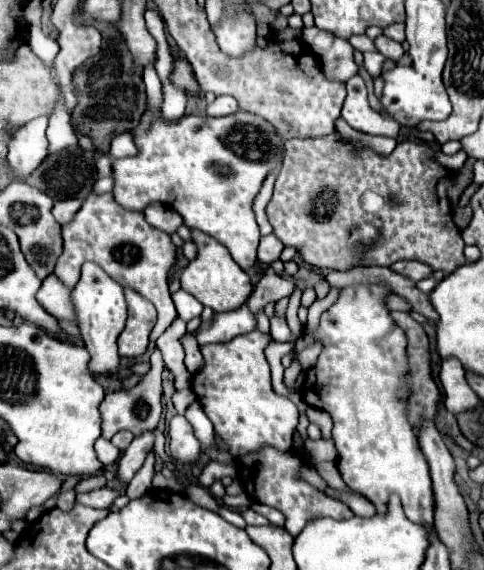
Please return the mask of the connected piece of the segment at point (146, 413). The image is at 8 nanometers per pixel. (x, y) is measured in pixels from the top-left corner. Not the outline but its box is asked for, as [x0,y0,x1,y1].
[100,350,164,438]

